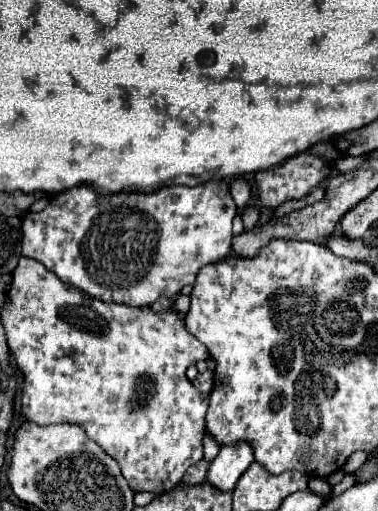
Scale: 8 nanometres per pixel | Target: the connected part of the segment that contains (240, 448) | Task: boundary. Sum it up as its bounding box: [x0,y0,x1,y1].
[207,443,255,491]

